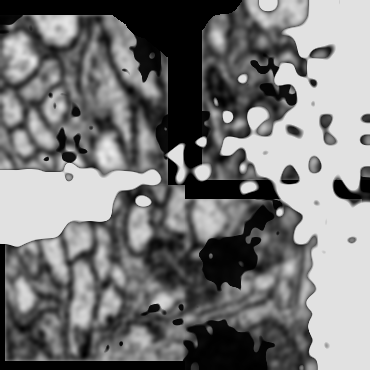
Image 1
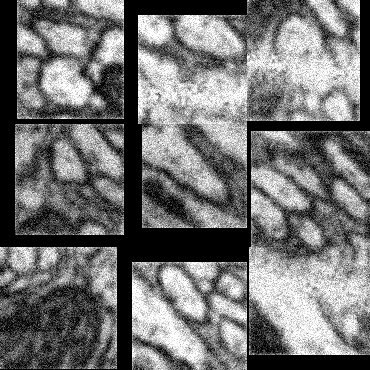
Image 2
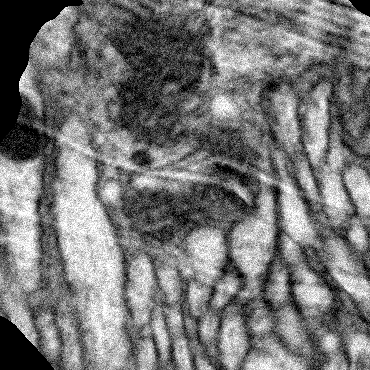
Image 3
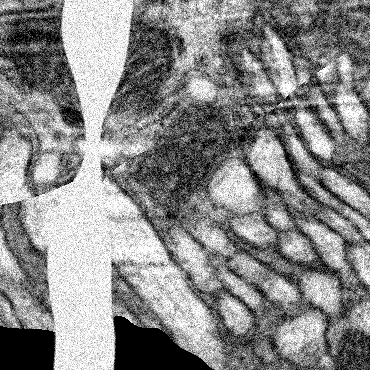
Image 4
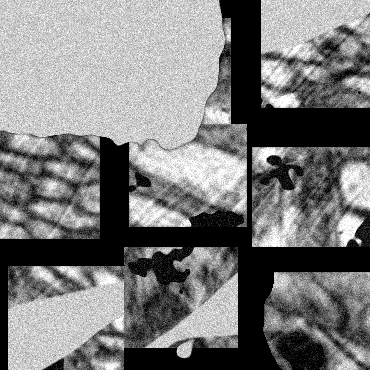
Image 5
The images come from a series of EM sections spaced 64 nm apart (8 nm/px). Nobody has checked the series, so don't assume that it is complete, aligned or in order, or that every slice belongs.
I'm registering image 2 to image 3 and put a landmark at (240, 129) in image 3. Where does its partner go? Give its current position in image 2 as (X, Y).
(57, 215)

